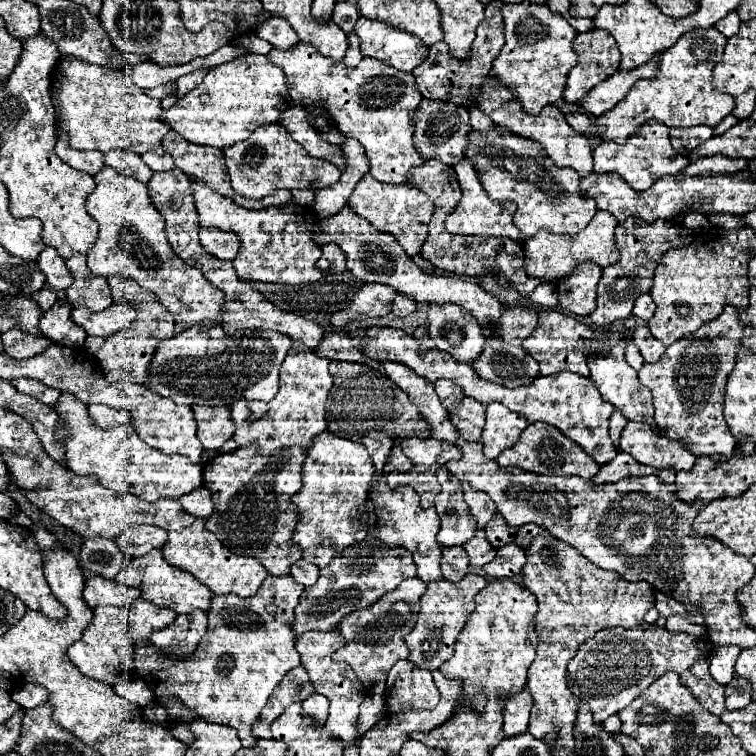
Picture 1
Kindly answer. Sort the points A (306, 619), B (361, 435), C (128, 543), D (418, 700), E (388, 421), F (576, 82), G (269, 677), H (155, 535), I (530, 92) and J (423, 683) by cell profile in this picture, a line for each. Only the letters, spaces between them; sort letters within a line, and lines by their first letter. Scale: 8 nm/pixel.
A
B E
C H
D J
F
G
I

